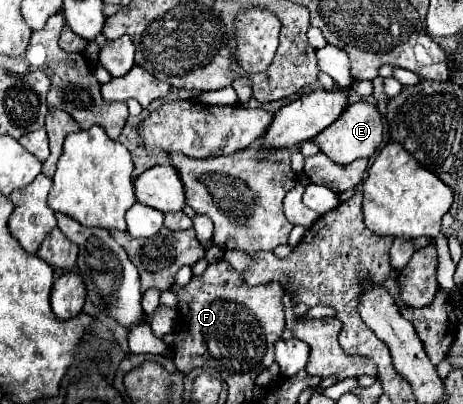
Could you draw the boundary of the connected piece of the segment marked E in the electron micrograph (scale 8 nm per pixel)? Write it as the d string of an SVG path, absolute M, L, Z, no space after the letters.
M358 101L358 103L348 105L344 113L338 117L338 121L334 121L330 127L318 133L314 141L320 145L320 151L324 151L332 161L346 165L346 163L352 163L354 159L370 159L376 153L378 145L382 143L382 133L384 133L382 117L376 105Z

